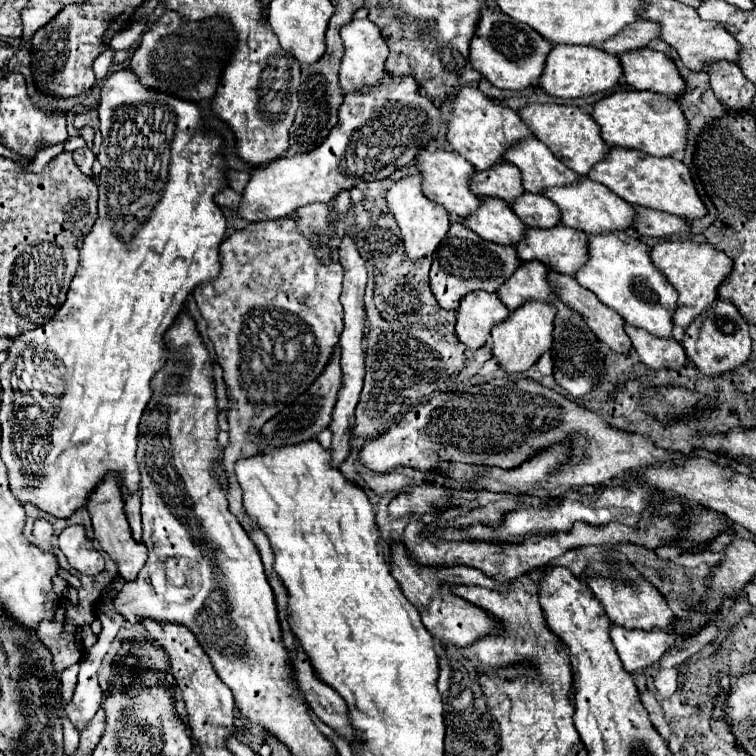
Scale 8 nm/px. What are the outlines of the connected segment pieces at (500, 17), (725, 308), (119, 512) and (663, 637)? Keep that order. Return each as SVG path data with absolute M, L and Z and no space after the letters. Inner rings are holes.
M484 10L478 22L476 36L472 38L470 44L470 58L474 62L474 68L484 78L488 78L496 88L520 92L528 86L538 84L550 50L552 44L544 40L544 36L536 34L534 28L528 28L528 24L520 24L504 12Z
M716 300L716 304L712 304L698 316L698 320L694 320L694 324L688 326L682 346L700 372L706 376L720 376L724 372L732 372L732 368L738 368L744 360L748 360L752 352L752 338L748 334L748 322L740 316L740 312L726 300Z
M104 476L104 480L94 488L92 496L88 496L86 508L90 512L92 526L94 526L94 536L96 536L98 544L112 556L114 562L118 562L120 576L124 580L134 580L138 576L140 568L146 562L146 548L144 548L144 542L132 540L132 530L130 530L128 518L124 516L122 492L120 492L120 486L118 486L114 476Z
M676 618L674 632L664 630L624 630L620 626L610 628L610 638L616 646L616 652L624 664L624 670L630 674L640 674L656 660L664 656L664 652L676 642L678 636L694 632L698 624L690 624L682 618Z

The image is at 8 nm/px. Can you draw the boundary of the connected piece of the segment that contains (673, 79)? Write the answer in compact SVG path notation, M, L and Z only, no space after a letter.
M652 48L632 50L620 56L626 84L634 90L648 90L668 94L670 98L682 96L686 80L678 72L676 64L662 52Z

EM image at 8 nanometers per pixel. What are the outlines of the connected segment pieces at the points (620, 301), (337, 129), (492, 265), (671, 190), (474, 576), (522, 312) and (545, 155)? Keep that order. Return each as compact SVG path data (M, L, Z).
M612 232L600 236L588 236L590 260L576 280L580 286L592 290L606 306L616 310L628 324L644 328L658 338L672 338L672 312L676 312L676 288L668 284L668 278L652 264L650 248L632 238L630 232Z
M384 72L384 80L380 80L380 84L372 88L360 88L360 92L348 92L340 106L338 118L340 118L338 124L332 128L332 132L328 134L324 144L320 144L320 148L314 148L308 154L288 154L288 156L284 154L256 168L248 186L244 188L238 214L248 222L286 218L304 204L330 202L342 188L350 190L358 184L388 178L398 168L414 164L418 152L424 150L436 138L442 126L440 108L432 100L428 100L428 96L418 92L416 80L410 80L410 76L392 76L390 72Z
M452 224L446 238L440 242L436 252L432 254L432 270L430 270L430 288L444 310L456 310L460 300L474 290L498 292L498 288L516 272L520 266L520 258L512 246L500 246L488 242L476 232L472 232L464 224Z
M612 148L608 158L604 162L598 162L588 172L588 178L604 184L614 194L618 194L620 198L636 206L662 210L662 212L668 212L686 220L702 218L708 214L704 202L700 200L700 194L696 192L688 166L676 158L656 158L644 152L636 152L636 150Z
M400 542L392 544L392 576L398 580L404 596L418 606L416 610L422 616L422 622L426 630L432 634L436 642L442 646L454 644L454 646L470 646L478 638L486 636L498 636L502 632L500 620L496 620L492 614L480 610L480 606L460 598L452 592L454 584L476 584L476 586L486 586L490 590L506 590L506 582L498 582L494 578L488 578L484 572L478 568L468 568L468 566L452 566L452 568L432 568L432 566L418 566L412 558L408 558L408 552Z
M530 300L528 304L514 310L506 322L492 328L492 356L498 360L498 366L506 374L526 372L538 362L538 358L552 346L552 322L556 308L548 302Z
M534 136L510 148L504 158L520 168L524 188L532 194L542 194L552 186L570 186L582 178L562 160L552 156L550 148Z

